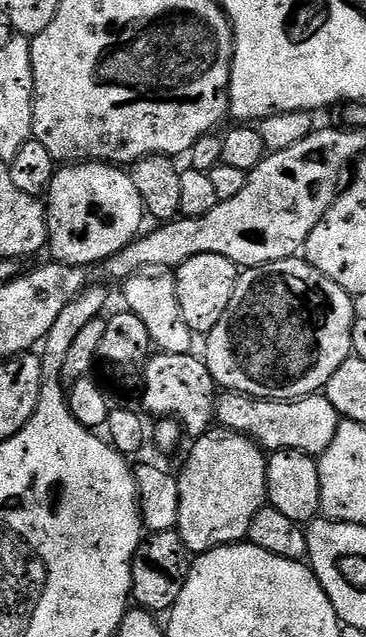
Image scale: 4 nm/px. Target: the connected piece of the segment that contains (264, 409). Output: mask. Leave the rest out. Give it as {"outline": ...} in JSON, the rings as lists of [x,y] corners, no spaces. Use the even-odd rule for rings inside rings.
{"outline":[[[224,391],[215,401],[215,419],[226,431],[239,432],[242,436],[249,437],[268,453],[297,450],[318,458],[325,450],[329,450],[341,417],[324,394],[302,396],[300,400],[259,400],[255,396],[241,396],[237,392]]]}

